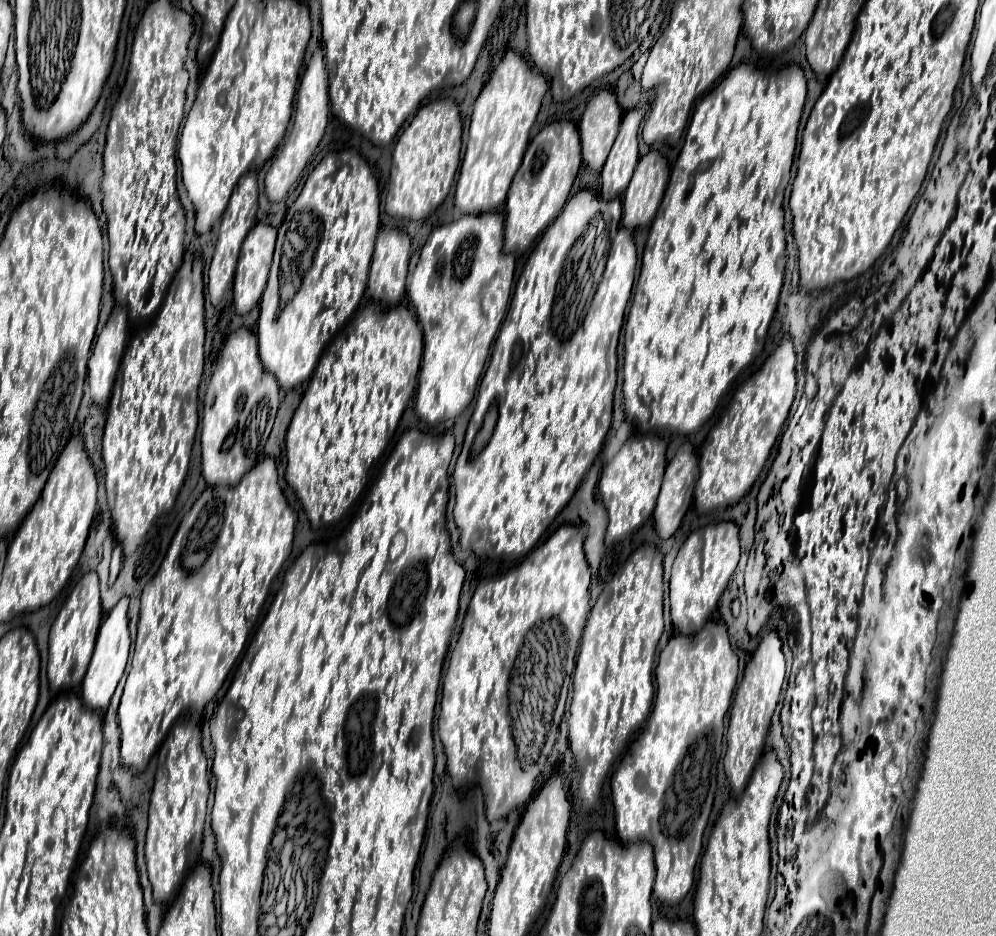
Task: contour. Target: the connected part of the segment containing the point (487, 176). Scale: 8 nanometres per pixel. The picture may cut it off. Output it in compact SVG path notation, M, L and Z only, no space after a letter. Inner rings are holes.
M508 51L500 65L492 71L474 103L466 155L456 181L454 207L460 213L476 215L504 205L512 177L518 171L522 155L530 142L530 130L536 121L546 89L548 81L544 79L544 75L536 73L514 51Z

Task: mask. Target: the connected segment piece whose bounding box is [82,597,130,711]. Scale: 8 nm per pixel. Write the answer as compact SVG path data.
M122 597L118 601L118 605L106 615L106 619L100 625L98 631L98 639L96 639L96 649L90 661L90 667L84 675L82 681L82 699L84 699L84 707L88 709L106 709L110 703L110 697L124 673L126 661L128 661L128 649L130 649L130 633L128 633L128 597Z

